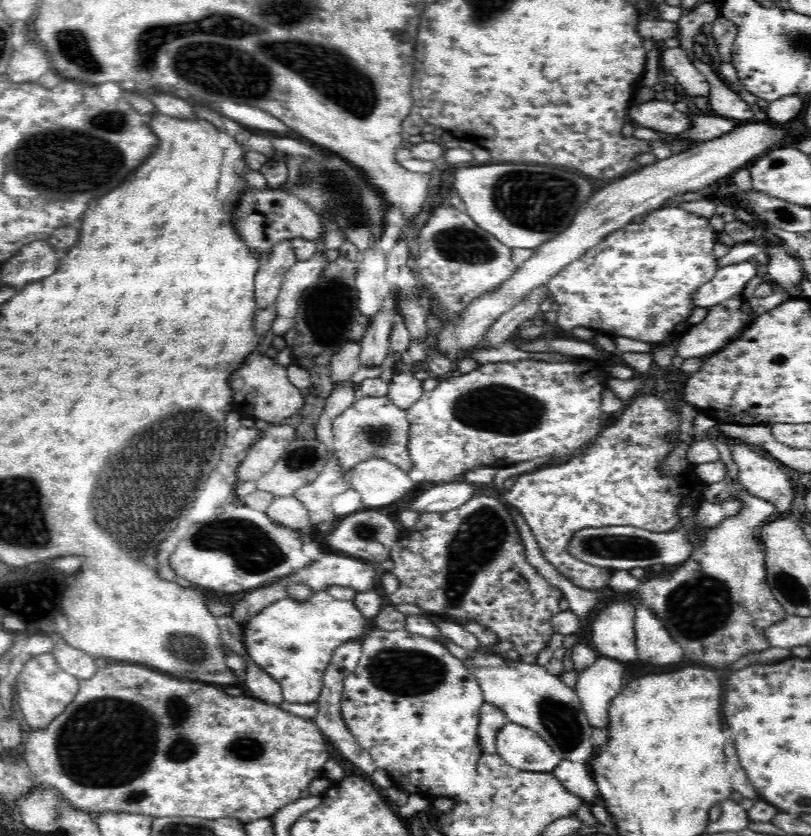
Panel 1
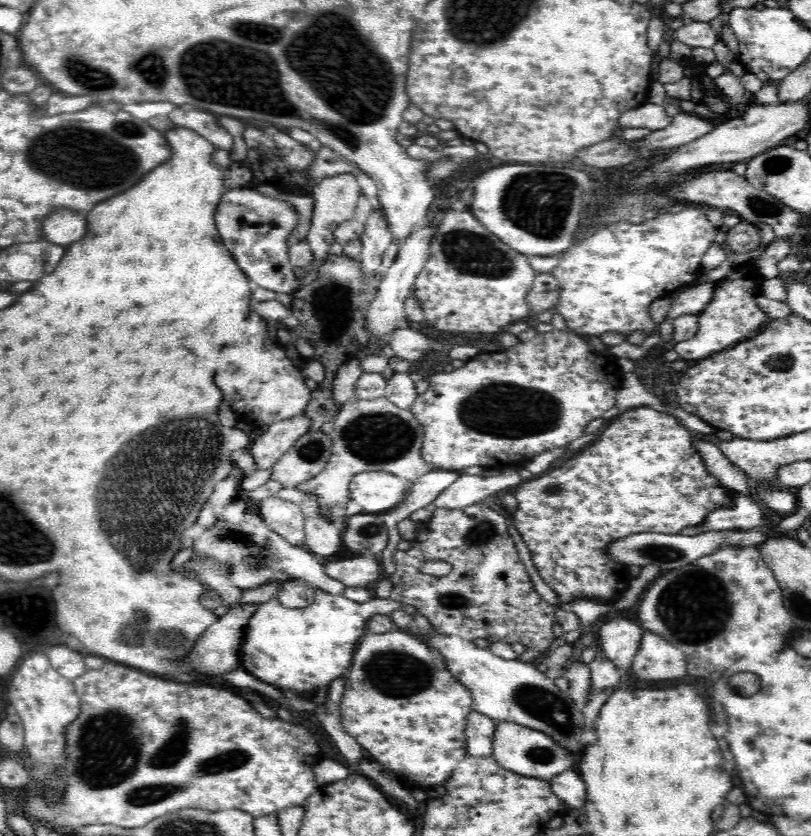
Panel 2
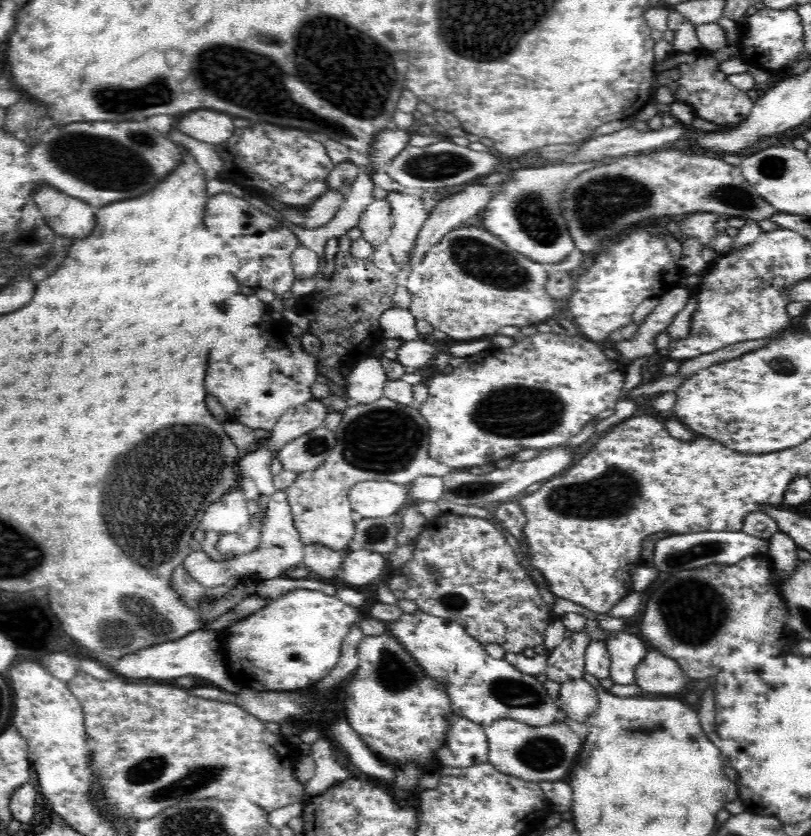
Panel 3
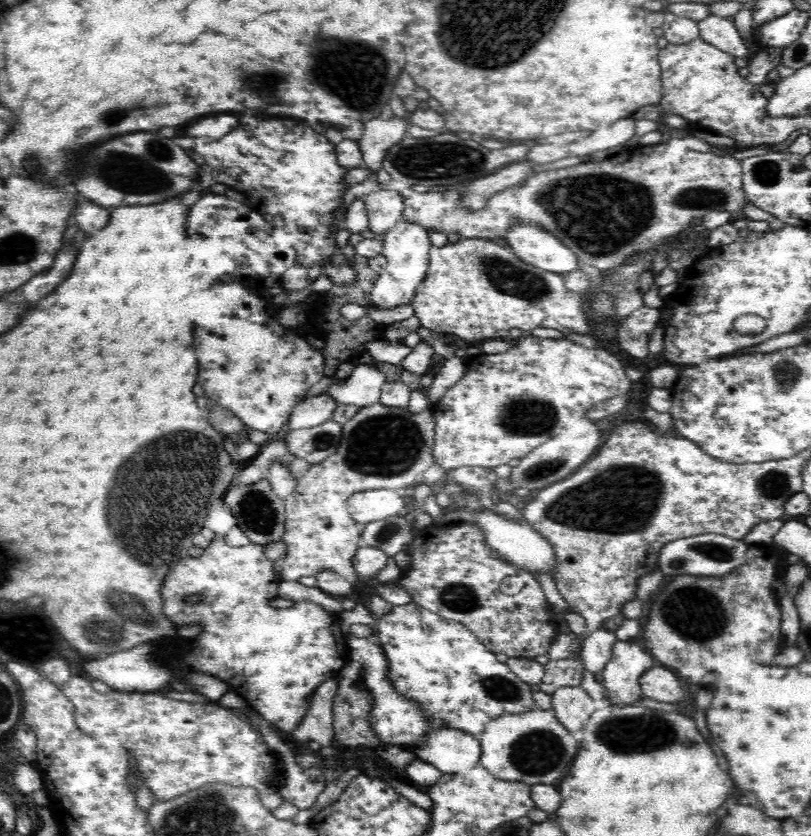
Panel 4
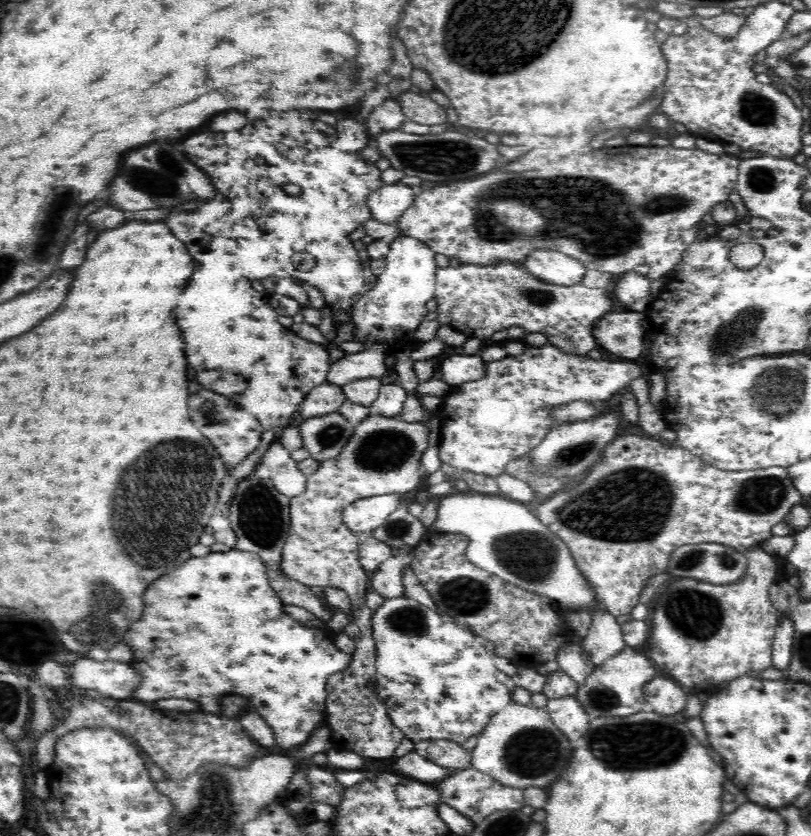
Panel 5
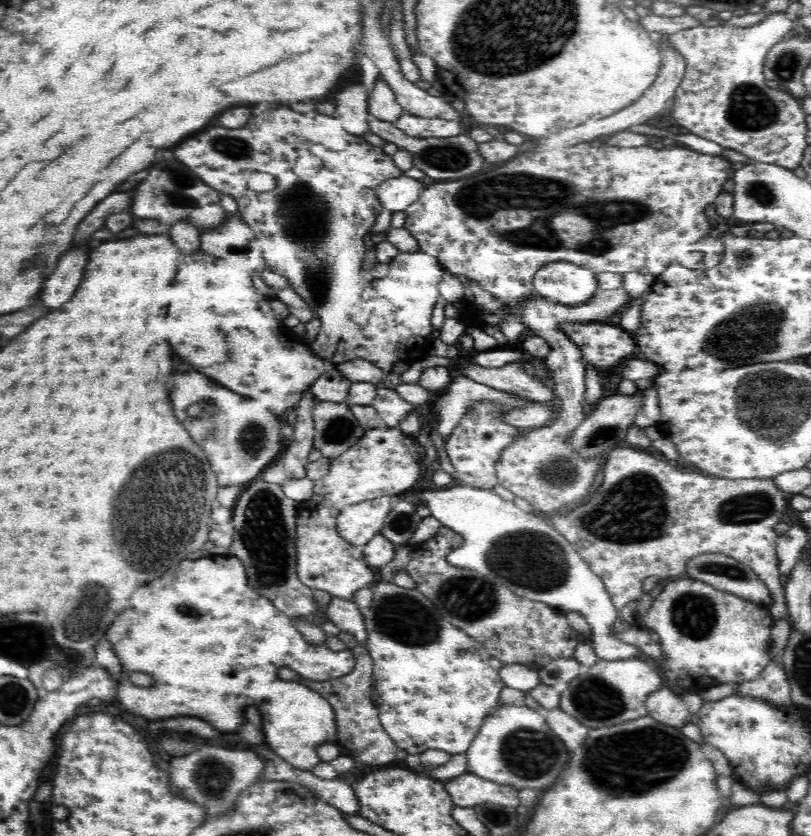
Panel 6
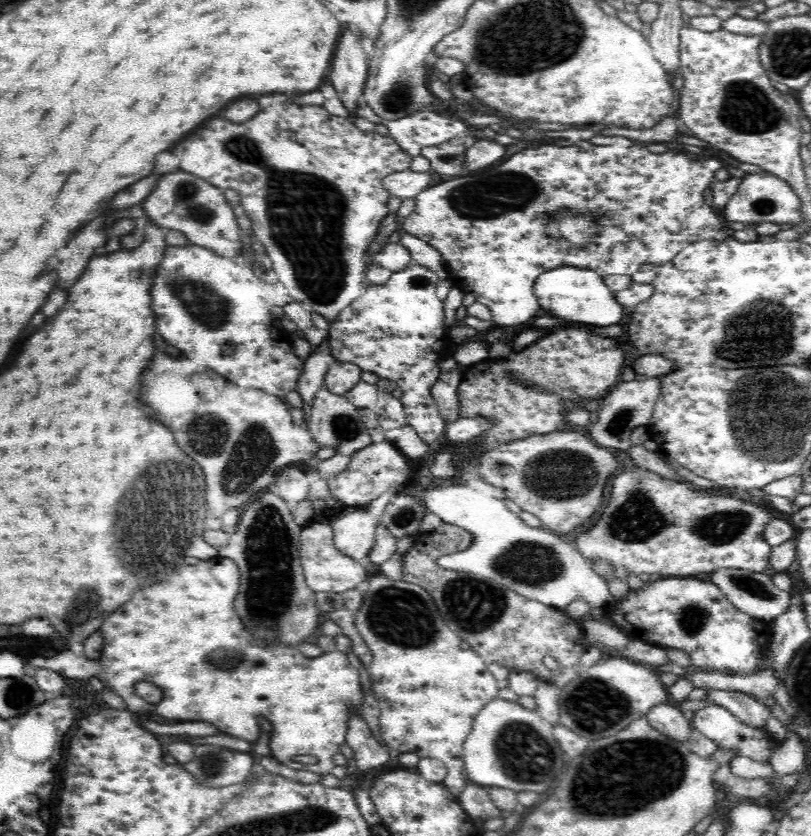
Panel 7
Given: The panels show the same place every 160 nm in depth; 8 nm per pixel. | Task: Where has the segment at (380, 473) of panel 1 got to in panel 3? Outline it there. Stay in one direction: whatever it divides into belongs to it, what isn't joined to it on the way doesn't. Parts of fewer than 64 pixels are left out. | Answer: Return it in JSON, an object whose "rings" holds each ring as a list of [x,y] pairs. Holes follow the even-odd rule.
{"rings":[[[390,481],[357,482],[347,498],[353,510],[363,517],[388,517],[400,513],[408,505],[409,489]]]}

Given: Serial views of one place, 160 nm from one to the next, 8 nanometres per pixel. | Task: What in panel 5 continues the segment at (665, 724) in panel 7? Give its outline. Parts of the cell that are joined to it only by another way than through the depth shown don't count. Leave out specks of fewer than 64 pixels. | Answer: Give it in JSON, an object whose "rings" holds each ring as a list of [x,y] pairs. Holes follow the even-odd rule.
{"rings":[[[658,676],[646,682],[642,691],[656,718],[680,713],[686,706],[686,690],[674,679]]]}

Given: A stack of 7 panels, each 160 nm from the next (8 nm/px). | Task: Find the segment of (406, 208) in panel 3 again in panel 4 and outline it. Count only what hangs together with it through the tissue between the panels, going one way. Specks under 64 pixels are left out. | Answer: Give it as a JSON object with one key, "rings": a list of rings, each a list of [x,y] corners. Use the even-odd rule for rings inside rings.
{"rings":[[[401,220],[394,229],[385,233],[383,255],[387,260],[387,267],[380,273],[371,291],[372,308],[382,309],[409,304],[414,298],[418,286],[427,275],[429,265],[429,250],[432,246],[428,231],[422,226]]]}

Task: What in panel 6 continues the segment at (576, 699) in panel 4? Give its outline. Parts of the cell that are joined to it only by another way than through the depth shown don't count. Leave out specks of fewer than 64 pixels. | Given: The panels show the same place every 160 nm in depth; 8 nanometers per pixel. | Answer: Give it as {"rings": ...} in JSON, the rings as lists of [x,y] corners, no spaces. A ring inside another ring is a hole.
{"rings":[[[559,707],[548,711],[544,717],[550,729],[560,737],[570,752],[582,746],[588,736],[589,728]]]}

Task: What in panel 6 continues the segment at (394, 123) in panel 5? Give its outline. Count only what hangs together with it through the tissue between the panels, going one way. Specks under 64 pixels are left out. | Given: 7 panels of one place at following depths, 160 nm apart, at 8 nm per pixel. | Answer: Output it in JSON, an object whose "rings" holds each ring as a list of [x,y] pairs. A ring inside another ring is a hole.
{"rings":[[[378,76],[368,97],[368,112],[378,120],[394,123],[405,111],[398,104],[394,91]]]}

